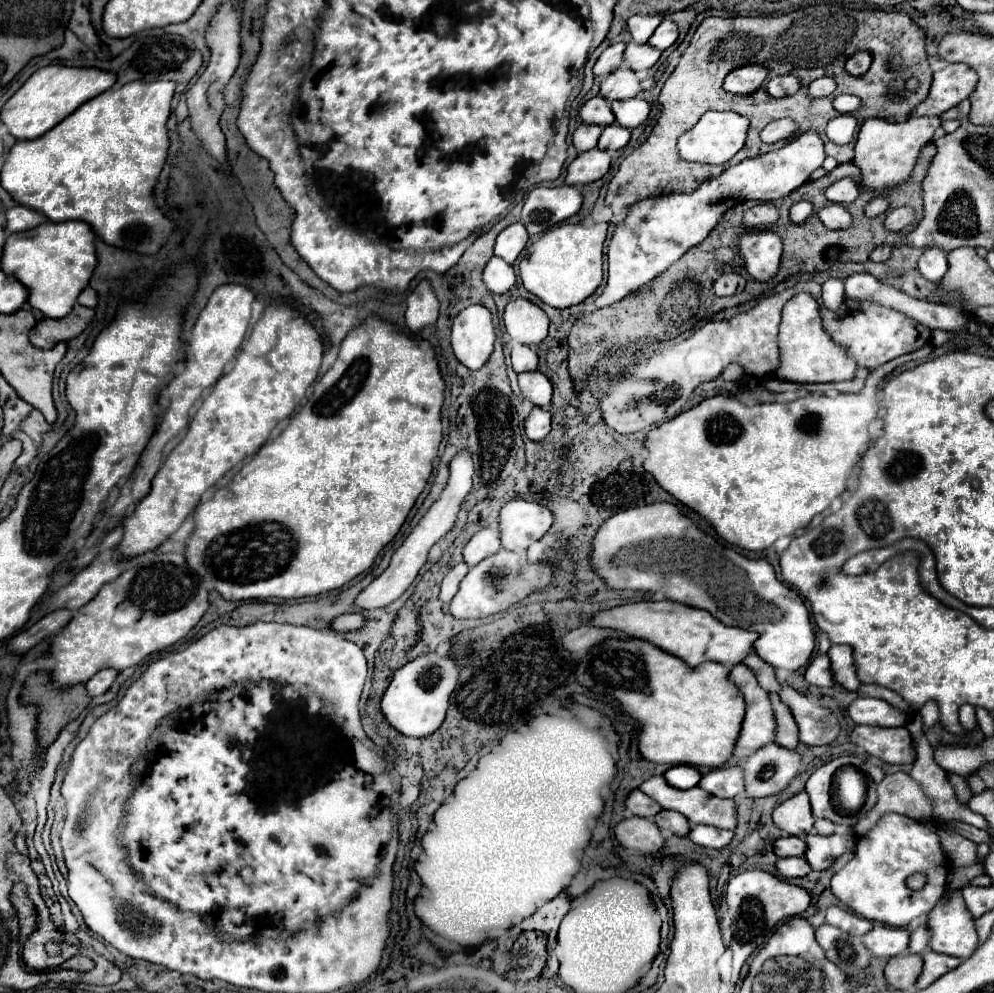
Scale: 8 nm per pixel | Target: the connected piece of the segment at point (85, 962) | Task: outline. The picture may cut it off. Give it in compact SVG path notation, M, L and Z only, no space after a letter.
M76 955L72 959L68 959L60 969L74 969L74 971L90 971L94 969L94 961L90 961L88 957L82 957L82 955Z

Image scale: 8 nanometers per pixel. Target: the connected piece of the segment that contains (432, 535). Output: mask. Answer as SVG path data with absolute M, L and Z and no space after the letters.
M462 451L460 455L456 455L450 463L450 479L448 479L448 485L446 489L442 491L440 499L428 509L428 513L422 517L422 521L412 529L412 533L406 537L406 541L396 549L396 553L392 555L392 561L388 565L388 569L376 577L356 599L356 607L360 609L376 609L376 607L386 607L390 605L392 601L396 601L408 587L410 583L414 581L414 577L418 575L420 567L426 563L426 555L430 551L430 547L442 539L454 525L456 521L456 515L460 511L460 503L462 499L468 495L470 487L472 487L472 473L474 473L474 467L472 467L472 457L468 451Z

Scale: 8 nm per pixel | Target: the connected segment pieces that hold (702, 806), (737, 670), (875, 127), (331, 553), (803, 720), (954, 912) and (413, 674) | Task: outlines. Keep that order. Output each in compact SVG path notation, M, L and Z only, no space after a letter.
M652 777L640 785L640 789L658 801L662 809L682 813L694 825L712 825L718 829L736 829L736 807L732 799L712 797L704 789L674 789L664 777Z
M744 663L732 667L730 679L738 685L738 689L746 699L746 717L744 717L744 727L740 731L738 747L756 751L764 745L774 743L776 717L768 701L768 691L760 689L756 675Z
M910 115L904 123L894 123L878 117L870 117L868 121L864 121L858 131L856 157L854 157L854 165L860 167L862 171L862 185L870 189L882 189L882 187L904 183L912 173L920 149L932 141L932 135L940 127L941 122L938 116L916 115Z
M368 317L364 325L356 327L346 335L340 345L338 359L334 367L322 377L320 383L314 385L308 403L290 419L290 425L268 445L264 445L252 461L248 461L240 473L226 485L214 491L214 495L200 503L194 511L194 531L186 539L184 557L188 567L214 585L214 589L226 601L246 601L246 599L300 599L314 597L332 589L340 589L348 581L352 581L362 571L370 569L376 555L394 539L406 521L412 505L422 493L430 473L432 473L432 457L438 455L438 445L442 441L442 423L440 423L440 407L444 399L444 381L438 369L436 353L428 341L420 341L416 337L406 337L398 327L388 325L380 317Z
M782 683L780 697L790 707L798 723L802 743L814 747L814 745L832 745L836 741L840 733L840 723L830 709L802 697L802 693L794 691L786 683Z
M954 891L946 901L938 901L930 911L928 927L932 933L930 949L936 953L968 959L978 947L974 917L966 909L960 891Z
M436 649L432 653L422 653L422 657L416 657L414 661L400 667L394 673L386 689L386 695L382 697L380 703L388 723L396 731L410 737L426 737L434 733L446 717L448 701L452 691L456 689L456 681L460 677L462 665L466 665L466 661L462 657L452 655L450 649Z

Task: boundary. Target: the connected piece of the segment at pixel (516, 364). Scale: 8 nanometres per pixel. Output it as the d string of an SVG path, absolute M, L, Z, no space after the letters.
M516 343L512 347L512 369L518 373L526 373L526 371L536 371L538 369L538 355L532 347Z

